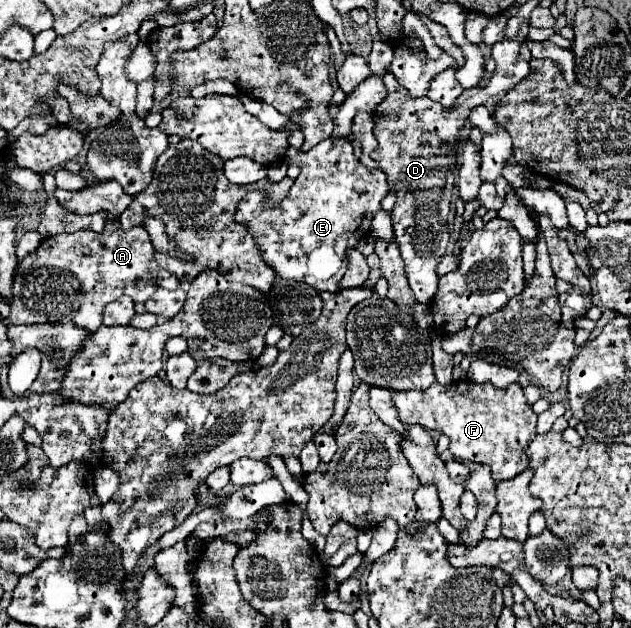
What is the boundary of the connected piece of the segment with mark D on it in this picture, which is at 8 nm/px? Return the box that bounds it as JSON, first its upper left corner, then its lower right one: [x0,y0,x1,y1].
[372,37,530,303]

